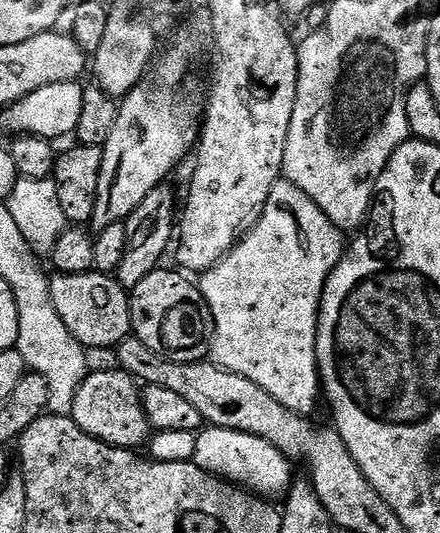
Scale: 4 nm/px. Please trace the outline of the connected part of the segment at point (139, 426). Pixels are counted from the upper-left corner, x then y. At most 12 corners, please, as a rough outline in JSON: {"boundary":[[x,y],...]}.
{"boundary":[[87,373],[69,417],[125,450],[152,434],[136,379]]}

